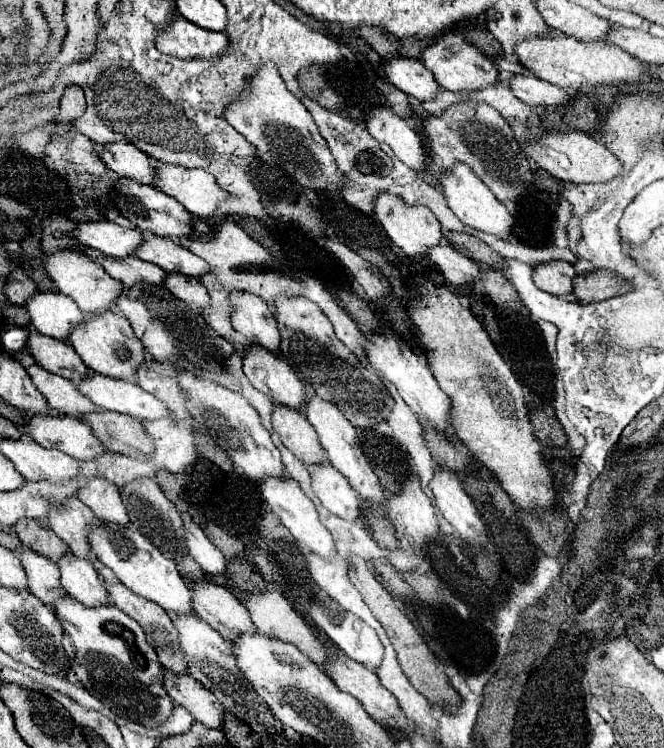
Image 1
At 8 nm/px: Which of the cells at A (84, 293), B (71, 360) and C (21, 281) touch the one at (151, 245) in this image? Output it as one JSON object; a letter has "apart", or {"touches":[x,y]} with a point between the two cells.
{"A":"apart","B":"apart","C":"apart"}

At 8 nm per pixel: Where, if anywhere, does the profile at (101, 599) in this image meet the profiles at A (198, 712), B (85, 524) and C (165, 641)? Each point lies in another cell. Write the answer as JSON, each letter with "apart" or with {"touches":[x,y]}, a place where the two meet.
{"A":"apart","B":{"touches":[81,558]},"C":{"touches":[108,592]}}

